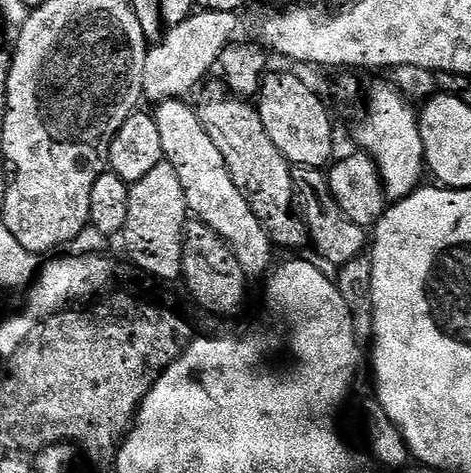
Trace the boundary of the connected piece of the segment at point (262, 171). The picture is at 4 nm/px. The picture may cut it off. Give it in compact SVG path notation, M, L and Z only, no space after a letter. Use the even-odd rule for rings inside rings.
M225 89L214 90L200 106L200 117L204 124L204 132L212 136L212 144L220 148L220 156L224 156L224 164L232 176L232 184L240 188L240 196L248 200L248 208L256 212L256 220L268 232L271 243L275 247L283 246L286 250L298 250L311 241L312 235L303 219L294 210L294 178L292 167L280 148L272 144L272 136L264 128L264 120L260 120L257 105L249 101L231 96Z

